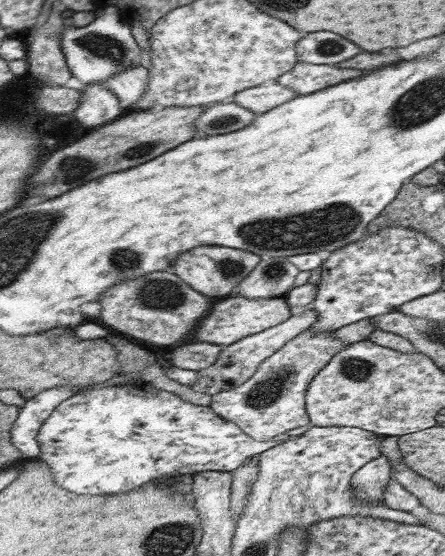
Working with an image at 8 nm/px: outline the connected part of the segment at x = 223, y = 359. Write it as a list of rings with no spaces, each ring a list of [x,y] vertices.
[[[306,306],[303,313],[292,316],[284,320],[281,324],[266,328],[265,331],[254,335],[246,336],[245,339],[238,340],[237,343],[222,345],[222,350],[215,363],[209,367],[196,370],[196,381],[188,385],[188,388],[195,392],[202,392],[211,396],[221,391],[231,390],[240,384],[243,384],[257,370],[257,367],[265,358],[271,356],[278,348],[281,348],[286,342],[295,338],[301,331],[309,329],[311,324],[317,318],[316,312],[311,306]]]

